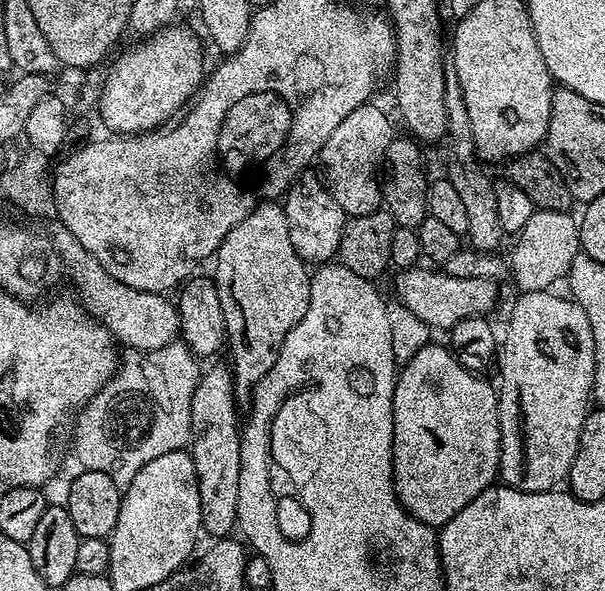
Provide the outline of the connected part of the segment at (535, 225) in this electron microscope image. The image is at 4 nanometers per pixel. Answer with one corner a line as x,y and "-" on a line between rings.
534,209
527,224
517,235
512,256
509,256
511,278
524,293
550,289
559,278
564,279
572,260
581,252
580,223
568,211

